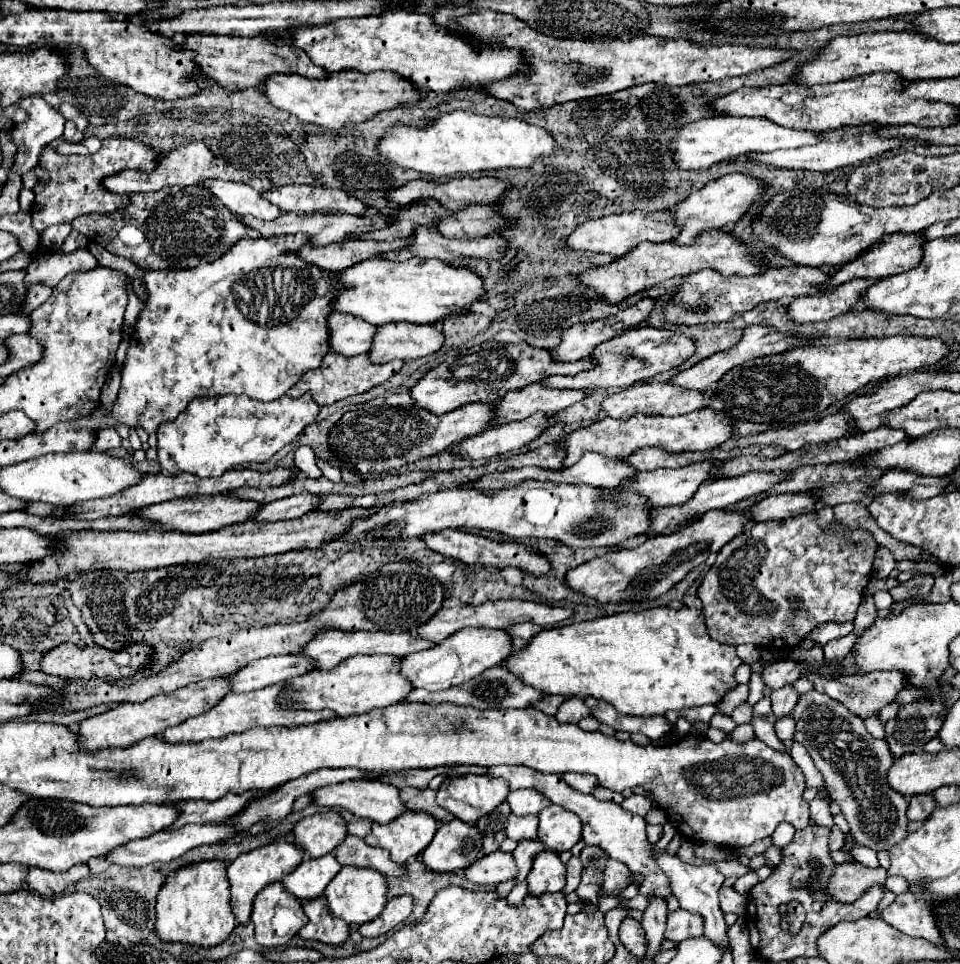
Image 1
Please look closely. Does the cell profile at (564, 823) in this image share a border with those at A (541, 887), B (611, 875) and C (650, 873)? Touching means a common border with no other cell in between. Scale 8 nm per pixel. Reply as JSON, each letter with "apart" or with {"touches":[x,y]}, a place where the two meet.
{"A":{"touches":[552,850]},"B":"apart","C":{"touches":[574,814]}}

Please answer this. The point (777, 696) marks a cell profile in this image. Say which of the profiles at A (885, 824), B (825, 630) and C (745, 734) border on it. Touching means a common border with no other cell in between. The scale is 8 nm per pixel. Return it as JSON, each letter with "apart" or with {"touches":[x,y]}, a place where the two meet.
{"A":{"touches":[794,705]},"B":"apart","C":"apart"}

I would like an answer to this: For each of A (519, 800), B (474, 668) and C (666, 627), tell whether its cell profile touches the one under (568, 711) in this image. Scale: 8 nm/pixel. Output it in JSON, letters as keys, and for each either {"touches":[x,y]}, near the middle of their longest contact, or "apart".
{"A":"apart","B":"apart","C":{"touches":[575,696]}}

